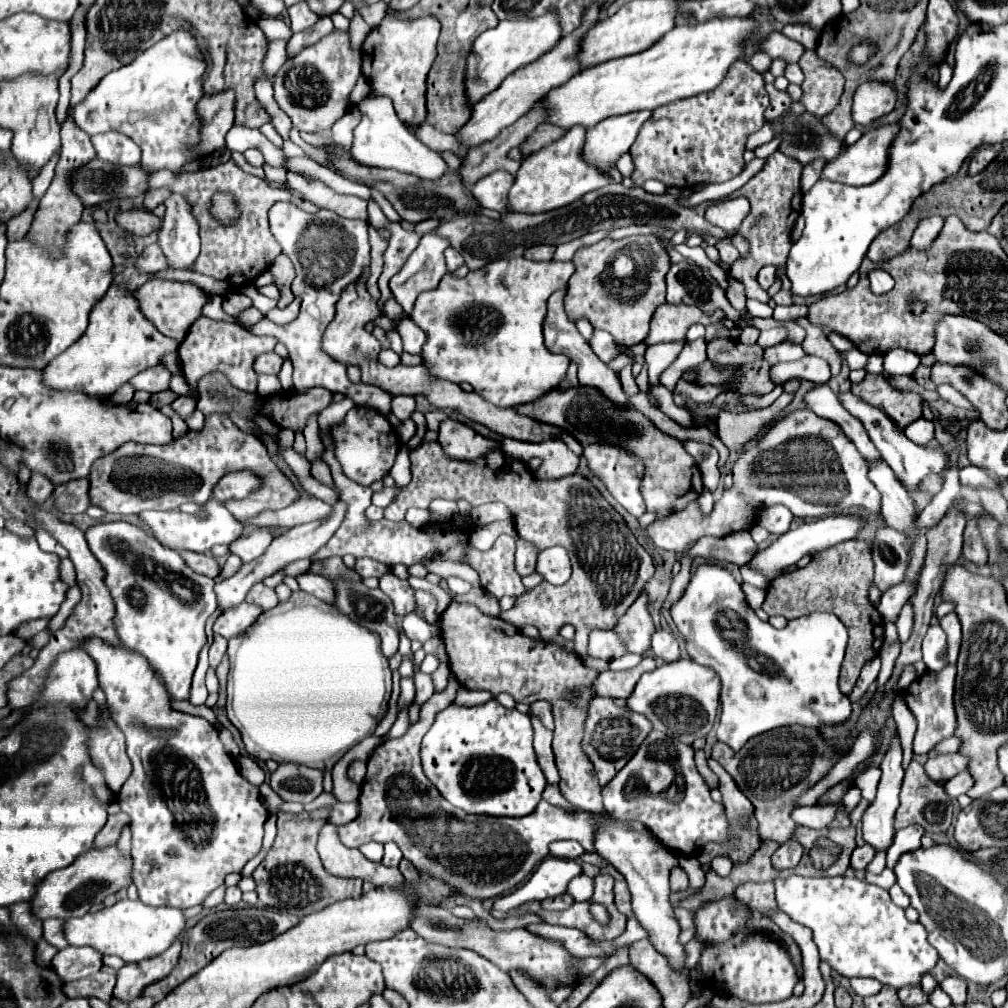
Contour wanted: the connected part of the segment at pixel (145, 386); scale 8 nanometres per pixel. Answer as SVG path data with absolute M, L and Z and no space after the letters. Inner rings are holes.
M154 366L154 368L148 368L146 372L140 372L138 376L134 376L134 380L130 380L130 384L136 388L136 390L146 390L146 392L162 392L162 390L168 390L170 388L170 378L172 374L162 366Z

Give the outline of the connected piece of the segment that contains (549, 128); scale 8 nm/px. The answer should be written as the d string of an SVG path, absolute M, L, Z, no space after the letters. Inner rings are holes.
M540 124L534 134L530 134L522 144L520 144L520 150L522 150L522 156L530 156L532 152L538 152L540 148L556 142L558 138L562 138L566 134L566 130L562 130L560 126L554 126L554 124Z

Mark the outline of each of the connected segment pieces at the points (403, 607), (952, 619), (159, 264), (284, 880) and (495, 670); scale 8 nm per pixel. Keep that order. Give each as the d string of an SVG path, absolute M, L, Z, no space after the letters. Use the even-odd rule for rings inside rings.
M392 572L382 574L378 580L380 580L380 590L392 600L394 614L398 618L404 618L406 614L414 612L416 600L414 600L414 590L410 588L408 580L400 580Z
M950 612L948 616L940 618L940 626L948 636L948 662L956 664L956 658L958 658L958 652L960 652L960 640L962 640L960 620L954 612Z
M158 244L148 246L136 262L138 262L140 270L146 270L146 272L160 272L166 268L166 260L162 256L162 250L158 250Z
M320 808L314 812L300 812L300 814L278 814L276 840L268 850L266 858L252 874L260 904L268 908L282 908L298 918L304 918L338 900L354 898L362 894L360 878L332 876L322 868L320 856L316 852L316 838L318 838L318 828L326 824L326 816L328 816L328 808Z
M452 602L440 616L440 630L446 644L450 670L464 688L488 690L494 696L500 692L510 692L514 700L522 704L536 700L546 700L552 704L556 724L552 750L560 770L560 792L578 810L600 812L602 788L590 758L580 746L588 704L596 696L590 684L598 678L598 672L584 666L578 654L564 652L560 646L546 640L528 638L514 624L488 616L474 604Z

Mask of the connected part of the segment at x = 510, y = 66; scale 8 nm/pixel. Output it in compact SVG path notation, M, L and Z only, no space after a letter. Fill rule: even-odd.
M546 12L544 16L532 18L528 22L524 20L502 20L496 28L482 32L472 48L472 54L466 62L466 90L470 96L470 102L476 104L486 92L492 92L502 84L514 68L520 68L522 64L530 64L530 60L536 60L546 52L546 48L552 48L556 40L562 38L562 28L558 20L558 12Z

